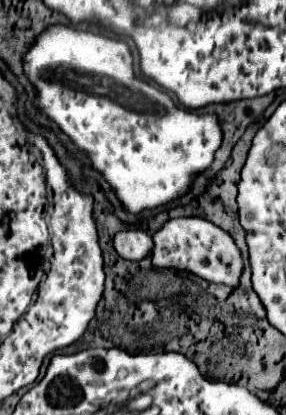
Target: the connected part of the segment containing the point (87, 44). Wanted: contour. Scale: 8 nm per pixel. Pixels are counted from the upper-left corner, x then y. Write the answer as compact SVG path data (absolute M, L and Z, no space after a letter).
M52 24L24 52L24 74L36 90L34 108L56 122L78 150L86 152L92 168L102 174L122 208L130 214L158 208L186 196L194 178L212 166L214 154L222 144L218 116L186 110L166 92L138 78L134 74L130 46L124 40L108 38L92 30Z

